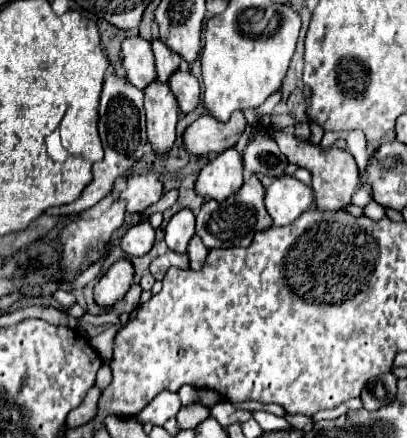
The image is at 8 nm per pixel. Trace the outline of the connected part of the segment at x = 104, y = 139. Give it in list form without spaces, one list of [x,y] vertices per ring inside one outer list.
[[[115,74],[107,76],[103,82],[101,92],[101,104],[99,104],[99,138],[105,150],[105,158],[101,162],[93,164],[93,180],[83,190],[81,198],[77,198],[71,204],[49,208],[47,214],[51,216],[69,216],[79,214],[91,206],[95,206],[101,198],[105,198],[115,180],[125,174],[127,168],[131,168],[145,152],[147,148],[147,132],[145,132],[145,110],[143,110],[143,92],[133,88],[125,78],[119,78]]]

